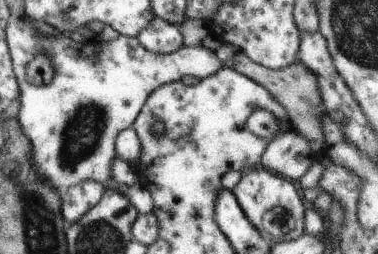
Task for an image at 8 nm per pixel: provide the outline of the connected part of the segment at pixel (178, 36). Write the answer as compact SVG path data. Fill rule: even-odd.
M156 16L138 33L136 39L152 53L168 55L184 47L181 29Z

